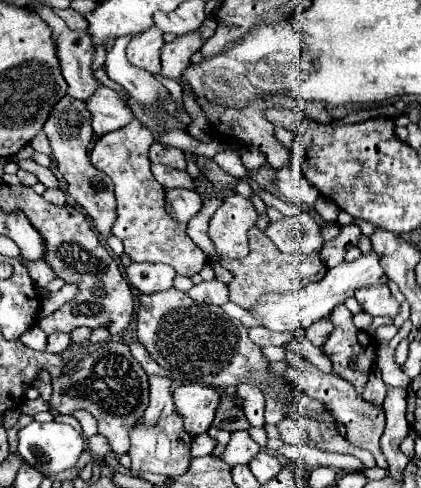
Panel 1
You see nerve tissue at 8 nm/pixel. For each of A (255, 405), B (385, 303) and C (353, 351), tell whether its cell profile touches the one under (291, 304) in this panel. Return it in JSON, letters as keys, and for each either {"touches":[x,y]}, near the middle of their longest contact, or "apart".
{"A":"apart","B":{"touches":[365,287]},"C":{"touches":[335,307]}}

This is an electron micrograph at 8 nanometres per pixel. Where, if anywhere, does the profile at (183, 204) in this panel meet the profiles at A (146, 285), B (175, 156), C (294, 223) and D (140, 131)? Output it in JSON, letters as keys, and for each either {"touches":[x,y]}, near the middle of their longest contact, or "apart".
{"A":"apart","B":"apart","C":"apart","D":{"touches":[168,213]}}

